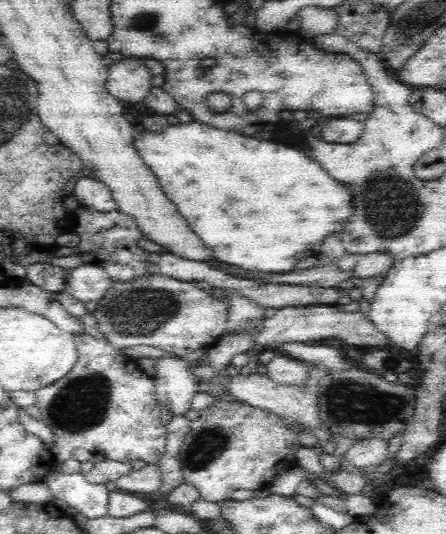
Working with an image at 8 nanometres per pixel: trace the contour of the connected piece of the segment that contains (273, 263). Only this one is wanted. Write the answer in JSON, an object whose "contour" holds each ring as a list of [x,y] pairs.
{"contour":[[[191,120],[188,123],[178,122],[178,125],[168,124],[168,127],[160,132],[150,132],[143,128],[139,128],[140,135],[136,135],[136,151],[140,151],[140,157],[144,159],[144,163],[148,165],[148,169],[156,175],[158,184],[162,187],[162,191],[168,195],[168,199],[176,205],[178,213],[188,221],[188,225],[192,227],[192,231],[200,237],[200,241],[212,249],[212,253],[216,260],[222,263],[230,263],[234,267],[246,271],[258,269],[258,271],[266,271],[266,273],[282,273],[286,275],[292,271],[300,271],[296,269],[296,263],[308,255],[316,255],[320,251],[322,239],[330,233],[340,233],[344,223],[350,217],[350,191],[342,185],[336,183],[328,172],[324,170],[313,158],[308,158],[302,151],[292,147],[285,147],[278,139],[256,139],[252,136],[244,136],[240,132],[232,130],[223,130],[208,124],[200,123],[198,120]]]}

